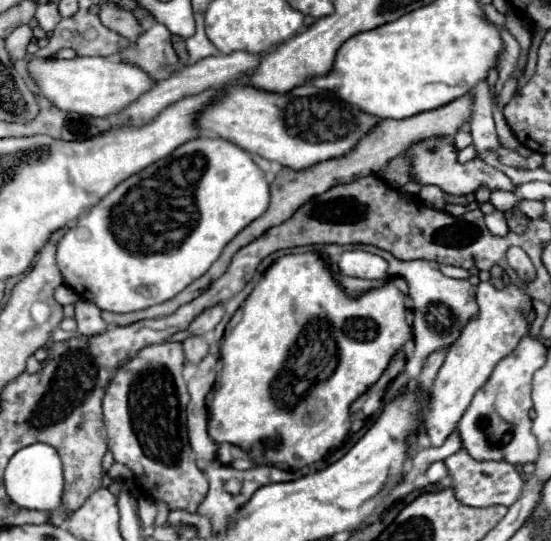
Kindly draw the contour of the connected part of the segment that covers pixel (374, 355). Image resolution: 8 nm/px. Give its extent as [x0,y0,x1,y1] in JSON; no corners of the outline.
[208,252,412,470]

